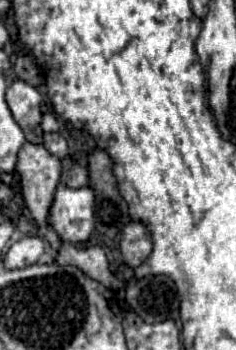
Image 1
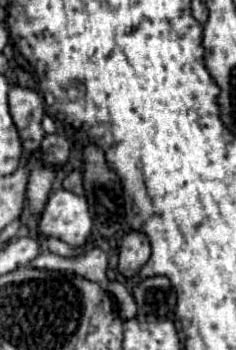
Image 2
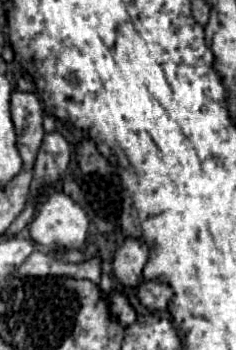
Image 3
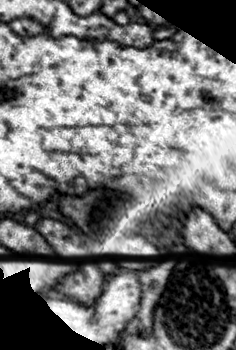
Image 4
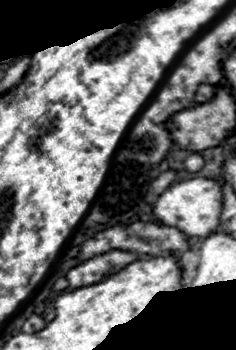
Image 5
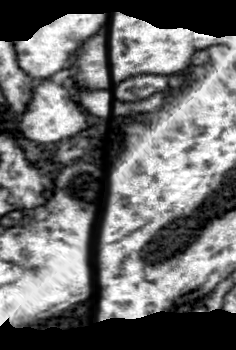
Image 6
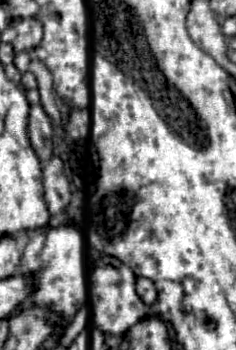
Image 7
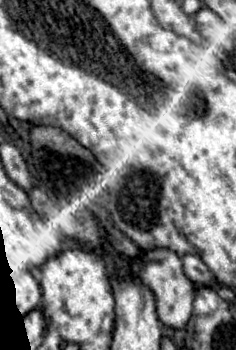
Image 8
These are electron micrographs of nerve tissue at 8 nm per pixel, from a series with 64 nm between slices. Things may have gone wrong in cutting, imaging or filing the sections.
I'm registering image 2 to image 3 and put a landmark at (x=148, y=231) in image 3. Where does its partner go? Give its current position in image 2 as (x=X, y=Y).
(x=148, y=231)

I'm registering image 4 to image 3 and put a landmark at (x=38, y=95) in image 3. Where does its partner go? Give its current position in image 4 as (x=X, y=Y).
(x=3, y=213)

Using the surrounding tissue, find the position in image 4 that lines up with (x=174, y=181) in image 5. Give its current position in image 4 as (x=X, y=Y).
(x=152, y=243)

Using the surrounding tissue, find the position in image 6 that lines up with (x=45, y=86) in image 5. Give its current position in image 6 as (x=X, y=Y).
(x=156, y=286)

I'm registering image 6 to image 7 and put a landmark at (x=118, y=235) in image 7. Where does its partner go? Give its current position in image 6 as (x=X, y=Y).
(x=72, y=195)

